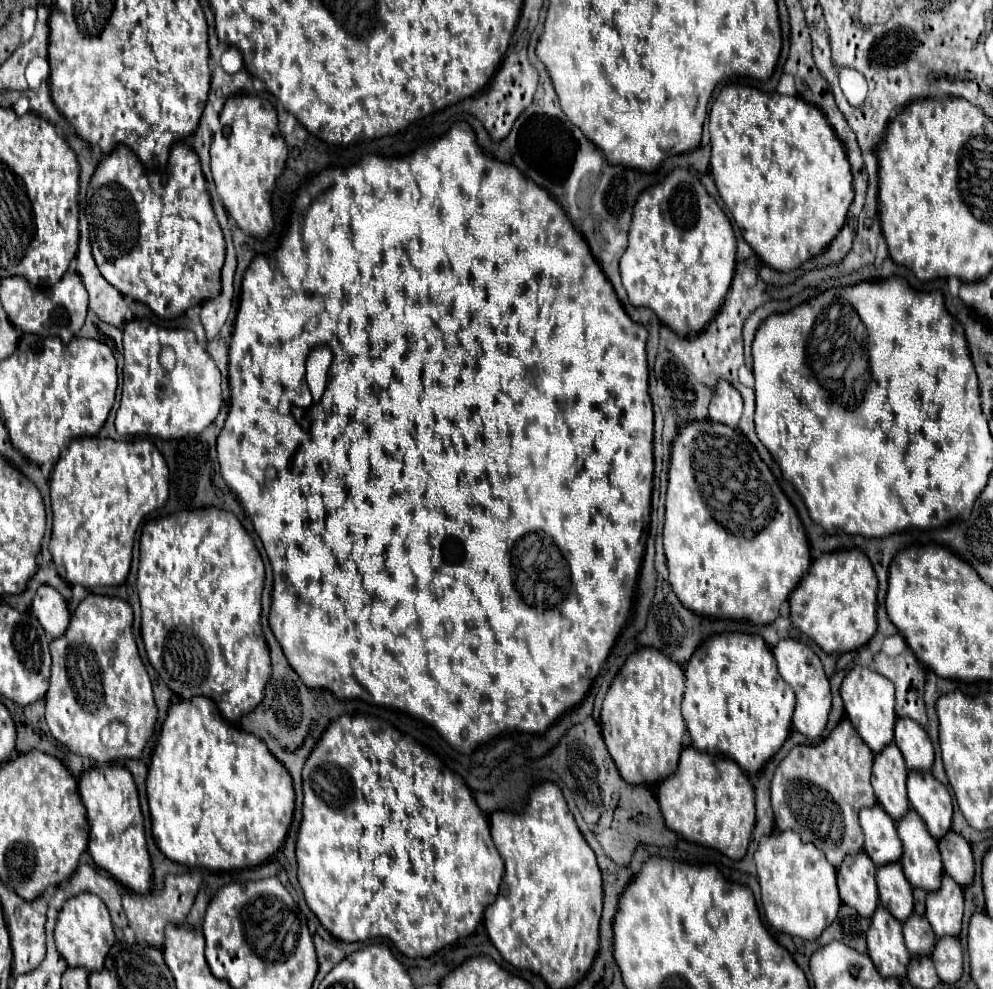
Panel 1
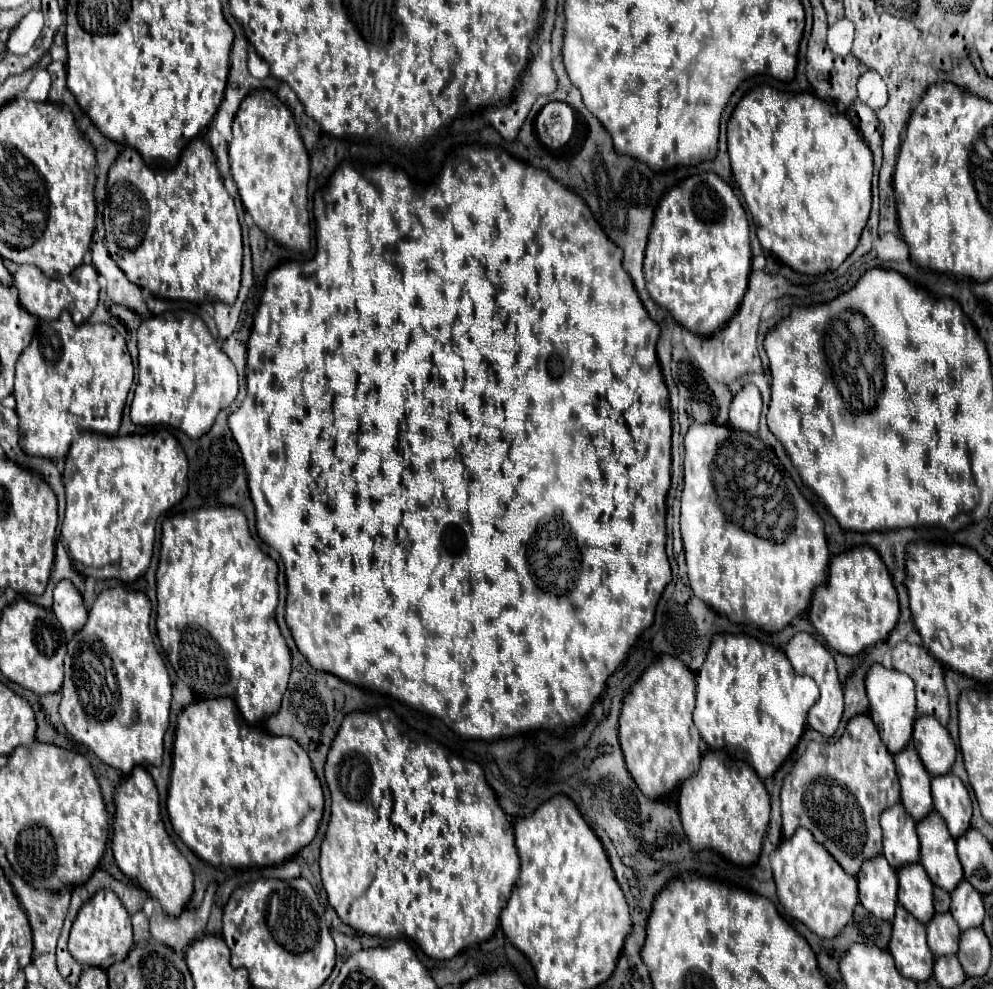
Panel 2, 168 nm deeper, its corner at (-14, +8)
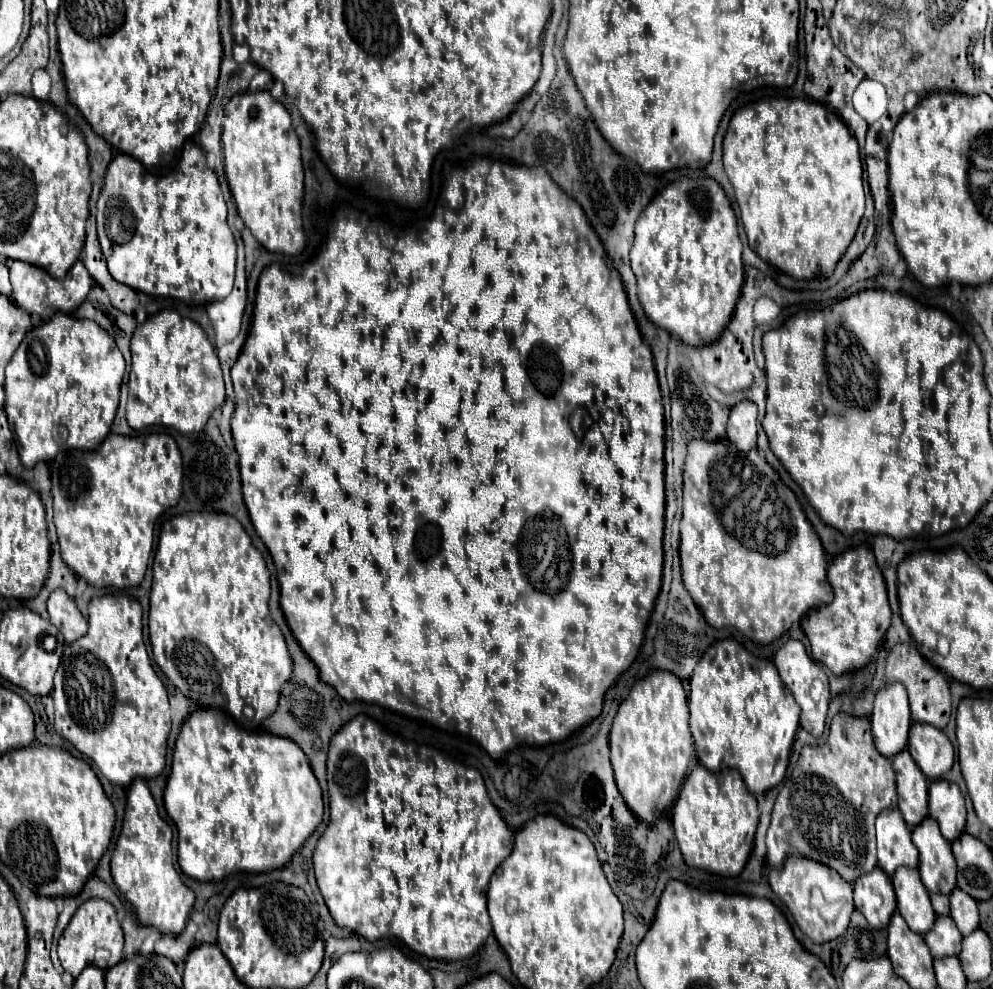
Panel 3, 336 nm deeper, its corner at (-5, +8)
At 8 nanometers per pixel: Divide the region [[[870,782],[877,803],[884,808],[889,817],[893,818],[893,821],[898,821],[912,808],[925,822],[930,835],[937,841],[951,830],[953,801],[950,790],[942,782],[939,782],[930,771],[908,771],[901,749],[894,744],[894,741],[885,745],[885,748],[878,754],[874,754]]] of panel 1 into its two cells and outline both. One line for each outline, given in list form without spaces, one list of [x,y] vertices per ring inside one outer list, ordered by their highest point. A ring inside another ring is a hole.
[[[894,741],[874,754],[871,786],[877,803],[893,821],[898,821],[911,808],[906,792],[908,769],[901,749]]]
[[[908,771],[906,792],[910,807],[925,822],[930,835],[939,841],[951,830],[953,801],[950,790],[930,771]]]

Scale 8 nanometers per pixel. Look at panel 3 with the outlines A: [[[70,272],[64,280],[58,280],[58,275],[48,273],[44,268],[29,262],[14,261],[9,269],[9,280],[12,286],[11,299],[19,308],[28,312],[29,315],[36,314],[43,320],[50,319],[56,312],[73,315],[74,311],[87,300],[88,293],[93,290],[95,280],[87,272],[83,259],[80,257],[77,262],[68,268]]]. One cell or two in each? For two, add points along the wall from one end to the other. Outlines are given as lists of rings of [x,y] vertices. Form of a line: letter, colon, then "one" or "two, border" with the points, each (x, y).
A: one

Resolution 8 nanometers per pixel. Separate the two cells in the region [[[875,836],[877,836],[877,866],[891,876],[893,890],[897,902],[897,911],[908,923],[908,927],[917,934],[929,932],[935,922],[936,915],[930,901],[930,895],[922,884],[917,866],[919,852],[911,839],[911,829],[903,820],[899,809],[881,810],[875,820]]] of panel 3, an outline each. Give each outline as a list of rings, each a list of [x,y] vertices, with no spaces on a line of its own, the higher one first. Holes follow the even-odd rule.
[[[899,809],[881,810],[875,820],[877,836],[877,866],[887,876],[894,874],[897,868],[917,868],[919,852],[911,839],[911,829],[903,820]]]
[[[900,867],[891,877],[897,911],[917,934],[929,932],[936,915],[917,868]]]

